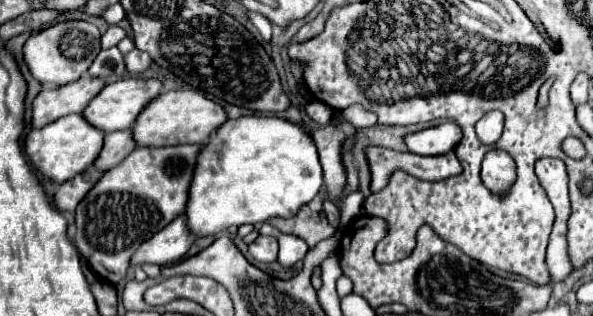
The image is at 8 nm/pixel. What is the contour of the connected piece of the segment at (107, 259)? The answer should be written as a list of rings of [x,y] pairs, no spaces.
[[[137,147],[117,167],[105,171],[77,205],[77,249],[103,283],[119,283],[127,275],[133,251],[185,213],[187,189],[199,147]]]

